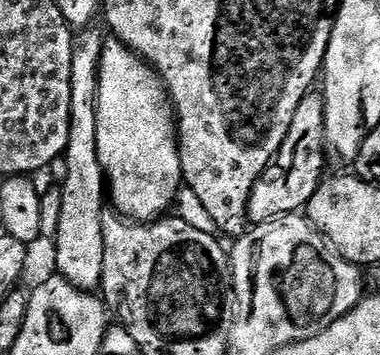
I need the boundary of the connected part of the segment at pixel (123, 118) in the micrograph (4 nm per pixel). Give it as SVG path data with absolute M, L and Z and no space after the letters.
M118 39L106 40L103 56L99 59L99 90L97 105L97 153L103 166L109 199L122 214L132 221L154 221L164 214L167 206L176 202L183 183L179 160L177 120L170 95L155 68L139 58L131 48Z

